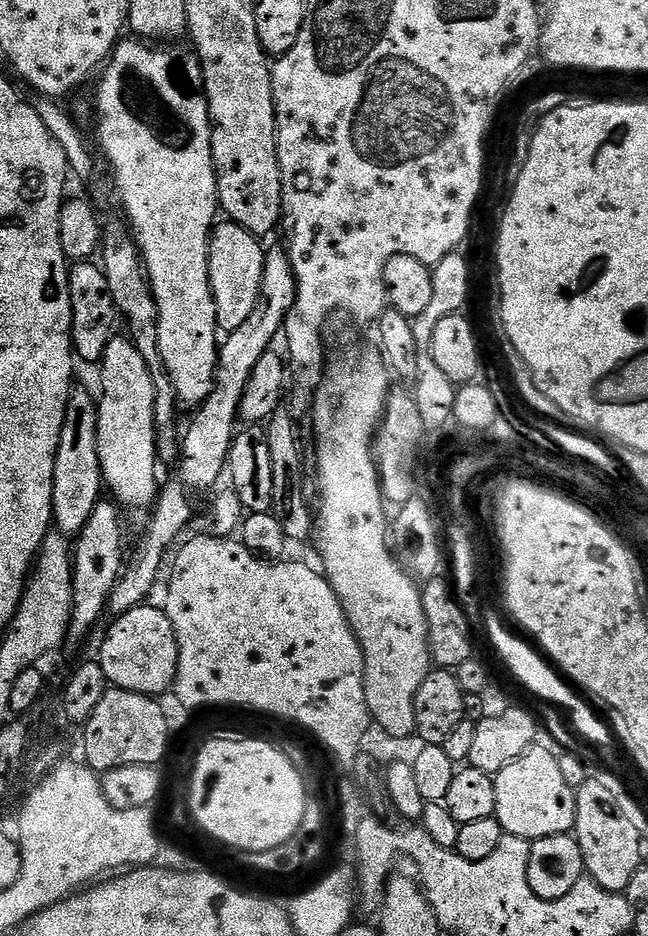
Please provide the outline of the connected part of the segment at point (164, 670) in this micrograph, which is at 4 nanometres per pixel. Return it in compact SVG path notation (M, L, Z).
M148 602L140 604L111 621L113 624L109 626L108 633L100 644L98 662L111 687L160 698L176 682L178 638L163 607L151 608L150 605Z

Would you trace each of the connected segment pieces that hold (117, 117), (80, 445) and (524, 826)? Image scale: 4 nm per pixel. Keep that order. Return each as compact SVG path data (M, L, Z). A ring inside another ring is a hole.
M121 39L117 43L106 67L103 69L104 77L100 80L100 89L96 92L96 112L100 115L100 121L96 124L96 140L112 167L112 176L116 179L115 195L120 195L124 203L123 215L127 225L131 229L132 239L139 248L140 259L143 261L143 269L147 273L148 281L152 287L157 304L158 326L158 350L162 350L162 362L166 362L166 370L170 370L170 382L176 391L177 401L191 410L199 409L201 404L210 398L210 390L214 390L216 381L216 367L220 357L221 341L218 339L216 326L216 307L214 306L214 294L210 286L210 266L208 265L208 243L212 241L214 225L218 217L218 201L216 199L216 171L212 165L212 123L210 122L210 110L208 99L204 93L204 75L200 69L200 60L195 51L184 46L153 46L139 39Z
M78 386L68 399L66 418L63 419L58 454L55 456L52 515L55 529L69 538L78 536L85 528L104 492L101 458L98 457L98 408L95 395Z
M533 746L514 762L495 773L496 815L501 829L509 836L537 842L547 836L559 838L571 833L576 826L576 793L566 786L562 770L550 750Z

